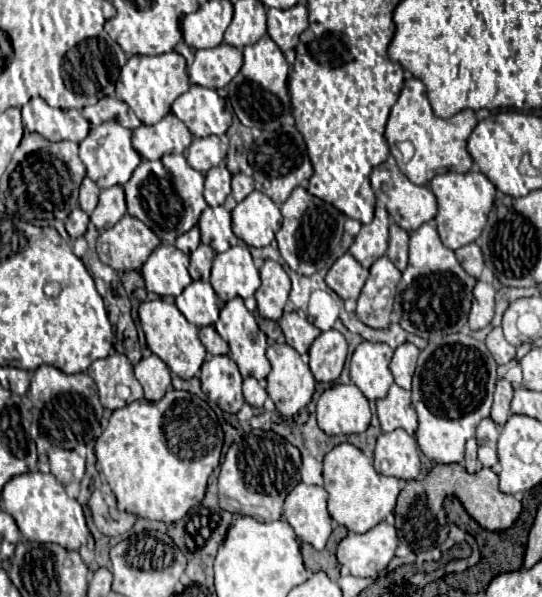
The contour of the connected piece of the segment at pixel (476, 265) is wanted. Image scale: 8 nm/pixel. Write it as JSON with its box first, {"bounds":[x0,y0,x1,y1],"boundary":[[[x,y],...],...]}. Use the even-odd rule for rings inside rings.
{"bounds":[456,242,484,278],"boundary":[[[474,242],[458,248],[458,250],[456,250],[456,258],[460,260],[462,268],[464,268],[470,276],[480,278],[480,272],[482,272],[482,268],[484,268],[484,258],[482,258],[480,248],[478,248]]]}

